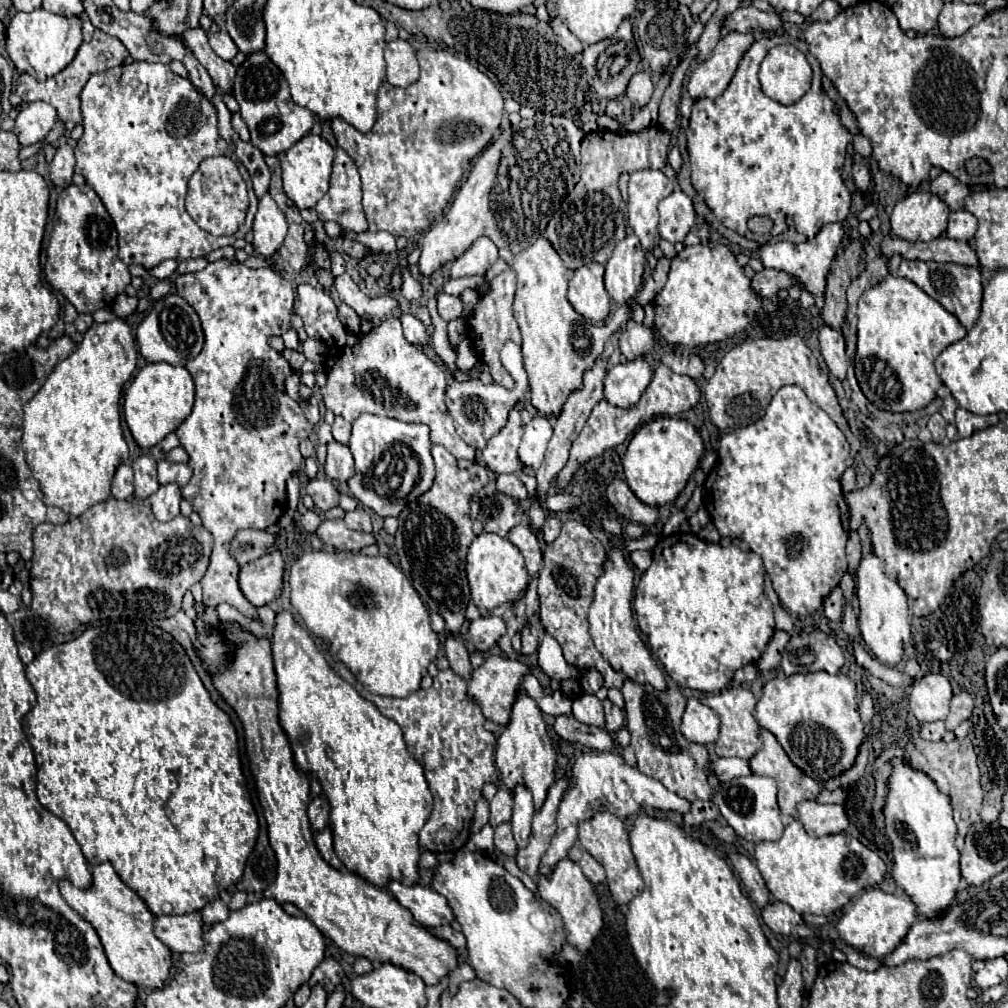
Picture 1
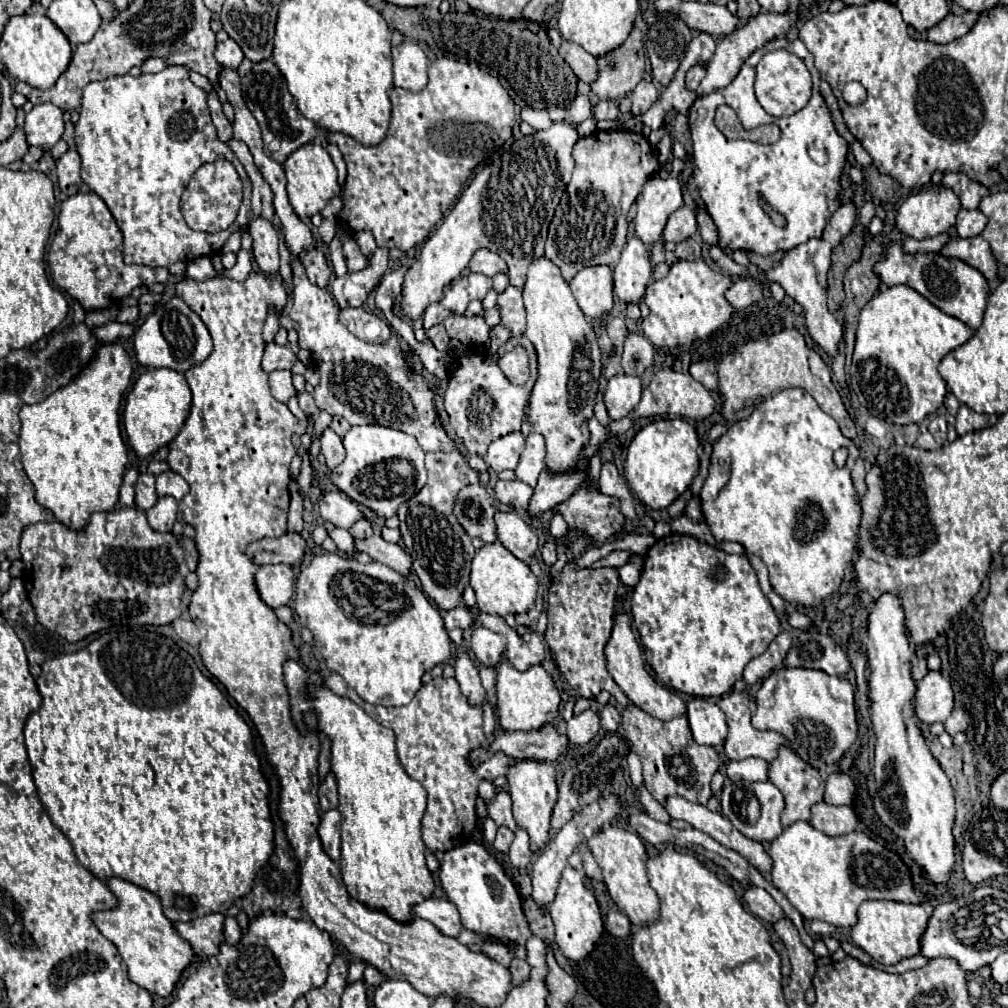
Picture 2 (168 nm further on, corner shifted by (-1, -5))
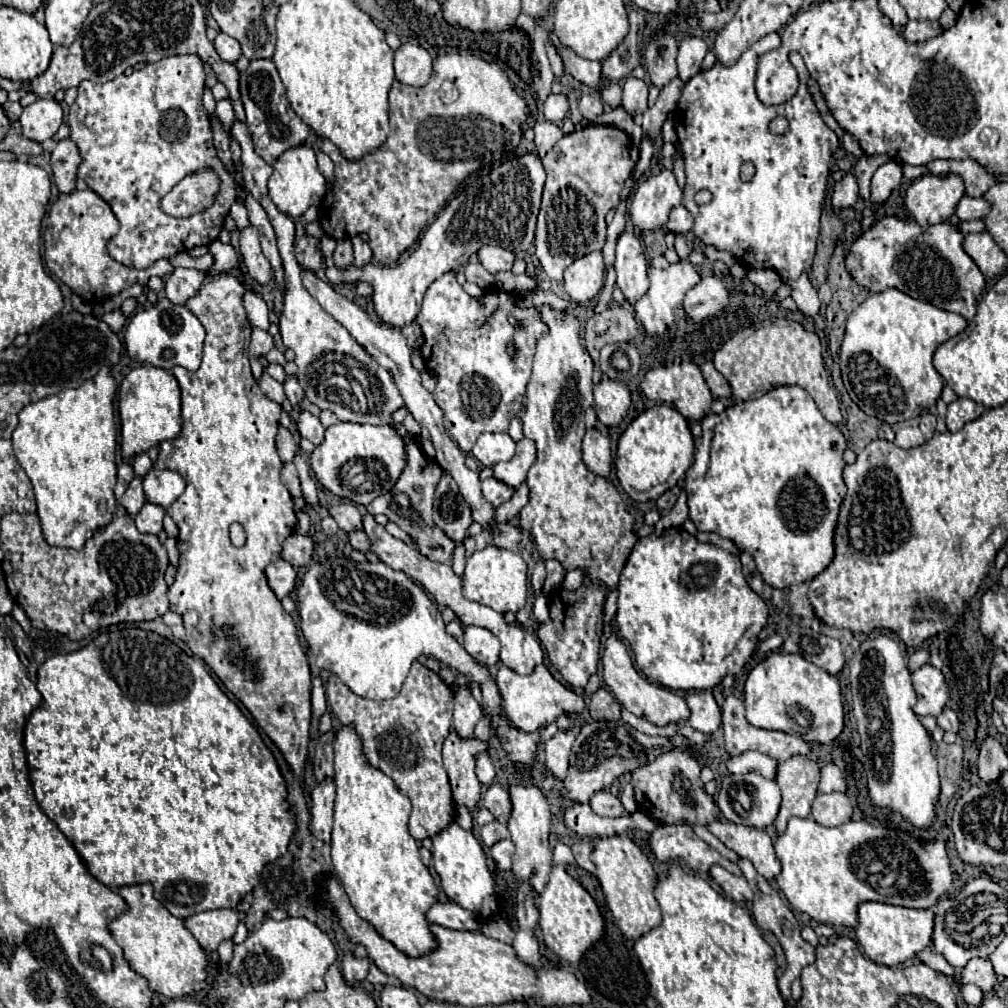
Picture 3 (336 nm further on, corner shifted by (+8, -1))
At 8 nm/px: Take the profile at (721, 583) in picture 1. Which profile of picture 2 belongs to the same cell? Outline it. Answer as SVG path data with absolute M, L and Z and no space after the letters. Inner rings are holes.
M681 534L663 536L649 548L639 584L631 596L631 614L645 646L645 660L655 670L657 680L673 690L703 698L729 692L743 676L747 662L761 656L781 630L771 602L761 592L757 572L745 556L727 554Z

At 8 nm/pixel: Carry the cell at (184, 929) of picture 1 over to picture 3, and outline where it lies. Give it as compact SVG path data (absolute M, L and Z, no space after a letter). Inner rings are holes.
M210 910L210 912L200 912L194 916L188 916L186 928L196 936L200 946L206 952L212 952L218 948L222 940L228 940L234 936L238 922L244 920L244 912L240 910Z

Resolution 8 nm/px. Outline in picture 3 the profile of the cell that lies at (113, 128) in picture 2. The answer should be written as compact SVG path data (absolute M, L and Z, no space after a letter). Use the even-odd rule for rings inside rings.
M196 54L168 56L154 64L146 64L142 70L136 70L130 76L122 74L106 84L82 80L78 86L78 98L68 112L70 138L78 144L82 154L78 176L88 184L90 190L94 190L112 206L112 212L120 220L118 234L108 242L108 254L128 268L142 270L160 258L170 258L194 246L208 246L218 238L224 226L224 216L230 212L230 206L236 200L234 178L224 170L212 144L210 118L202 106L202 92L204 68ZM202 168L214 170L220 178L220 190L214 204L198 214L192 214L190 218L172 218L164 214L160 210L162 196L166 196L184 176L196 174Z

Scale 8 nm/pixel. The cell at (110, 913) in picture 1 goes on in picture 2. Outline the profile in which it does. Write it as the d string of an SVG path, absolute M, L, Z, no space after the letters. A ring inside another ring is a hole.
M109 878L107 886L117 898L117 908L93 912L91 920L95 922L97 930L109 942L115 944L123 964L127 966L127 978L131 982L139 984L151 994L157 994L163 998L171 996L175 982L179 980L181 972L189 966L193 958L191 946L177 936L177 932L173 930L173 924L163 916L161 902L153 892L139 888L121 878Z

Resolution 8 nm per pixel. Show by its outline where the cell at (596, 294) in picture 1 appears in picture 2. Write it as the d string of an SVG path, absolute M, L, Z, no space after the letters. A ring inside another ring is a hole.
M591 266L577 272L569 282L573 296L591 320L601 320L613 308L613 278L609 266Z

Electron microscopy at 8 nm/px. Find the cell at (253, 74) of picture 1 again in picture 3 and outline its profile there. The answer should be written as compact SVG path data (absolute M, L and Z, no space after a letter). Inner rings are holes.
M252 60L250 62L248 70L242 72L242 76L240 76L240 96L246 106L246 126L248 126L248 132L254 140L254 144L262 134L270 136L270 144L266 148L256 148L256 152L260 154L260 158L266 164L274 164L274 160L282 152L306 142L310 128L290 110L288 102L286 102L286 110L282 110L282 112L278 110L280 102L284 102L284 98L286 98L286 90L282 86L282 80L280 80L278 70L272 60Z

